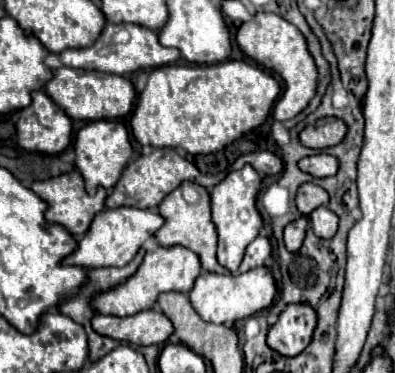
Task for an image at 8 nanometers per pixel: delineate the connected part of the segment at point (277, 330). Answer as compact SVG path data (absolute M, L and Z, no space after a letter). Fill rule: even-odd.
M290 304L268 332L268 346L282 356L298 356L316 330L316 310L310 304Z

